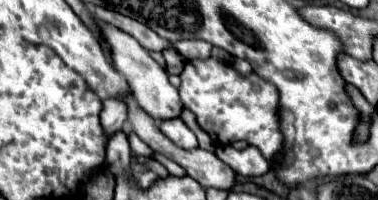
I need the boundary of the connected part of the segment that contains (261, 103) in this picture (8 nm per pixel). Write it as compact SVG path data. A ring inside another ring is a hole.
M189 60L181 72L179 86L181 102L197 116L197 122L207 130L215 144L247 140L257 146L263 156L273 158L281 148L281 132L277 126L277 90L273 84L261 80L257 74L239 76L233 66L207 60Z

